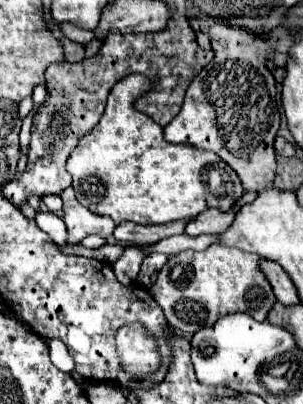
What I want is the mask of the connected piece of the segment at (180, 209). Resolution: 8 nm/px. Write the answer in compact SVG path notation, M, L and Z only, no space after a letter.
M129 75L121 79L107 98L105 113L99 125L85 135L67 161L67 171L73 177L73 189L77 201L85 205L91 213L109 215L115 223L133 221L137 225L169 223L177 219L189 219L203 213L209 207L221 211L231 209L231 205L241 197L243 187L237 173L221 161L211 151L197 149L193 145L173 145L163 139L163 127L157 125L149 115L135 109L135 101L149 93L153 83L145 75Z

